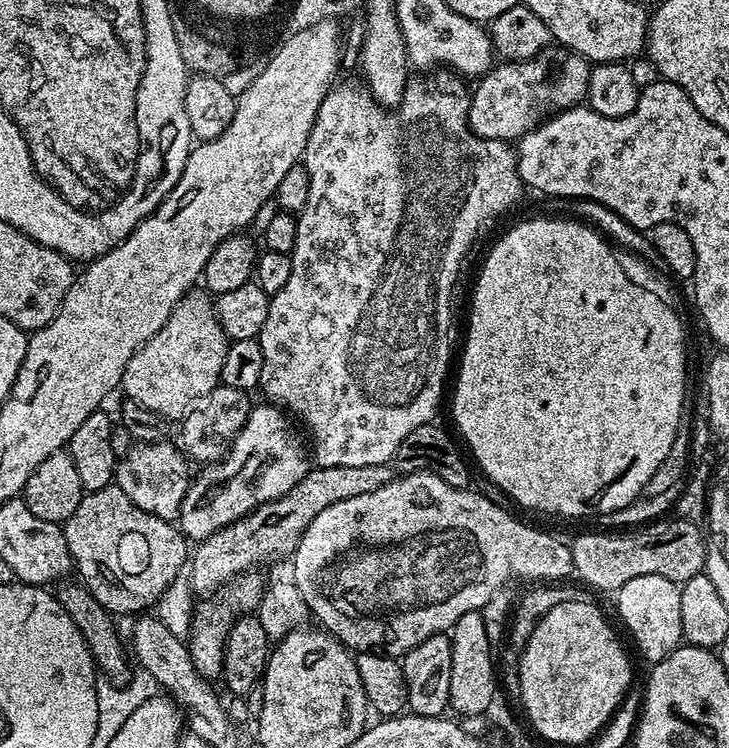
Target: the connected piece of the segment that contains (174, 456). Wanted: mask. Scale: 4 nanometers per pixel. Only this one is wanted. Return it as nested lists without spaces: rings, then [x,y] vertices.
[[[137,443],[125,457],[118,460],[114,484],[126,494],[126,498],[130,498],[130,502],[134,502],[134,506],[163,520],[175,521],[180,515],[182,498],[186,498],[188,493],[190,464],[175,443],[168,443]]]

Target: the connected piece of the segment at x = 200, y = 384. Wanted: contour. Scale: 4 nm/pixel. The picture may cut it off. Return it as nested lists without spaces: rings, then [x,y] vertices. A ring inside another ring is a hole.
[[[193,290],[176,303],[166,326],[141,344],[134,358],[126,362],[123,395],[146,410],[165,418],[183,417],[220,383],[222,358],[230,340],[217,316],[213,297],[204,290]]]

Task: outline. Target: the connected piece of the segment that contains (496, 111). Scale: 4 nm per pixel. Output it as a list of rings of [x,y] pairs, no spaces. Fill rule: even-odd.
[[[545,50],[529,60],[500,62],[470,92],[468,127],[481,140],[519,141],[549,114],[577,107],[588,95],[589,61],[576,52]]]

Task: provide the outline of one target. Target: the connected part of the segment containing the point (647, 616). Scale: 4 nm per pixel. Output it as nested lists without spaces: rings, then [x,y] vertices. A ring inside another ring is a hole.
[[[642,574],[638,578],[630,578],[615,593],[616,608],[620,611],[620,620],[628,627],[636,648],[648,659],[648,662],[665,660],[670,653],[682,644],[682,598],[680,585],[670,578],[662,578],[658,574]]]

